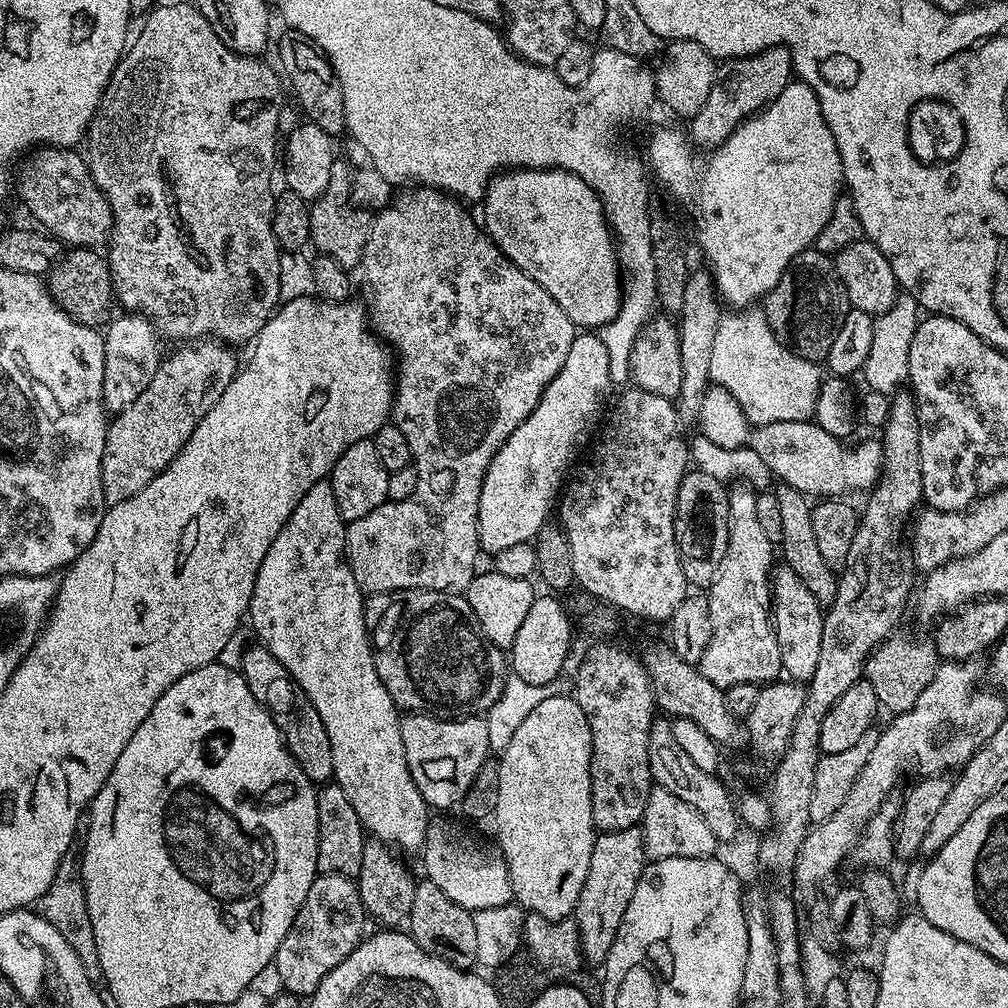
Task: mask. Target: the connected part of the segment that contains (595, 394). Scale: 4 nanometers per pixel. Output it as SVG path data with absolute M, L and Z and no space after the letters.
M588 330L581 331L570 346L570 354L566 354L562 370L546 386L538 406L534 406L532 413L518 425L514 434L506 438L506 442L494 454L486 470L482 494L478 498L478 534L481 549L485 553L495 554L518 542L535 541L540 527L549 523L551 516L548 515L551 512L553 515L554 501L561 487L560 475L567 470L568 463L576 456L576 451L587 442L600 411L601 416L605 411L604 399L613 388L610 378L610 354L606 354L606 346L600 341L599 335Z

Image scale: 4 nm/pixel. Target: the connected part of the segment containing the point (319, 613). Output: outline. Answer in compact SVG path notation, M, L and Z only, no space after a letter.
M322 479L310 486L310 490L306 490L306 498L298 502L278 538L274 538L270 550L266 550L262 566L258 566L247 615L250 620L252 616L252 628L260 635L257 636L259 643L269 648L274 658L286 666L310 698L314 710L318 710L322 726L326 726L326 734L330 734L334 782L346 790L346 798L350 798L350 806L354 806L358 818L364 823L365 833L393 849L412 852L416 848L417 851L424 847L430 809L406 762L400 729L401 713L386 686L382 686L382 678L378 678L378 670L372 661L372 645L368 627L364 624L366 596L346 563L345 531L346 521L340 517L331 483Z

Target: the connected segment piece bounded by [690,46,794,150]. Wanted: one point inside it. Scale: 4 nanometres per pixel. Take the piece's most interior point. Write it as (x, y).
(742, 87)

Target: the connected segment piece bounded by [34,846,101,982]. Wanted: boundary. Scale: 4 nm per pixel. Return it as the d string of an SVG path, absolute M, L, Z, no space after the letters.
M73 846L58 862L58 870L54 882L42 894L42 898L34 905L35 911L40 913L62 938L66 938L70 950L78 954L78 962L82 962L82 970L86 970L86 978L96 982L101 979L100 958L98 956L98 942L94 942L94 926L90 926L90 910L86 910L86 890L82 878L82 852L79 847Z

